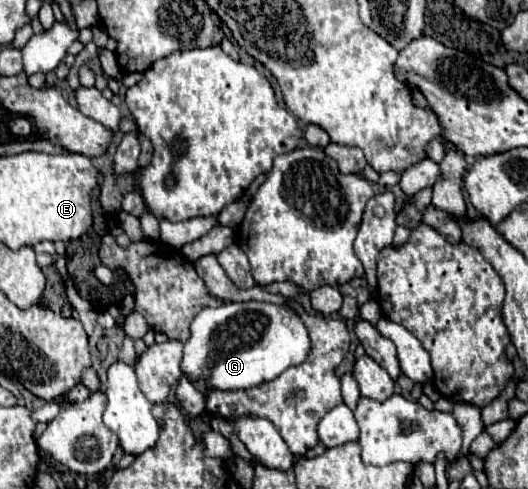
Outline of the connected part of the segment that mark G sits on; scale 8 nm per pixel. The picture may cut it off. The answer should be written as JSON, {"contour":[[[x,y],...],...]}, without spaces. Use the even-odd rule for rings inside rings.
{"contour":[[[245,301],[245,303],[225,303],[221,307],[205,307],[191,323],[191,337],[185,343],[181,371],[189,375],[191,383],[203,393],[207,387],[215,389],[249,389],[265,381],[275,379],[291,365],[301,365],[311,349],[309,333],[301,317],[289,305]]]}

